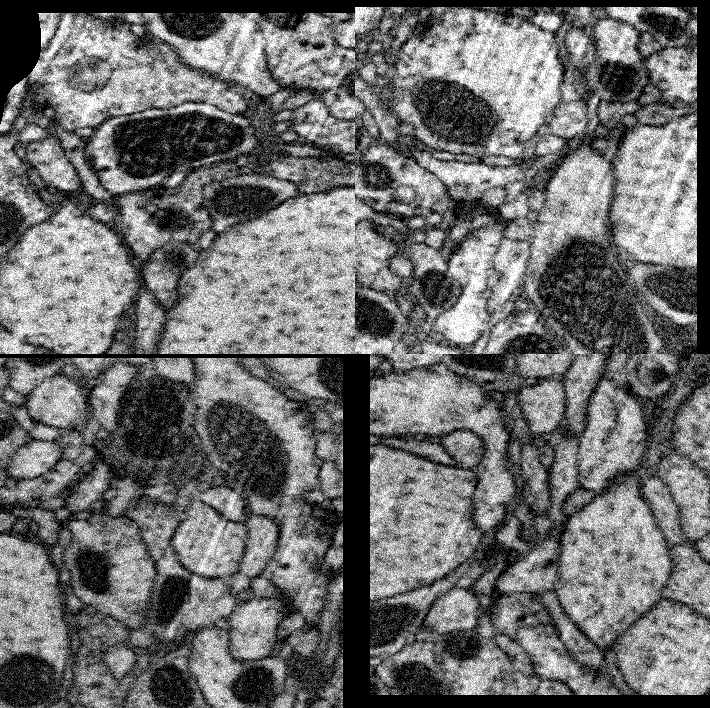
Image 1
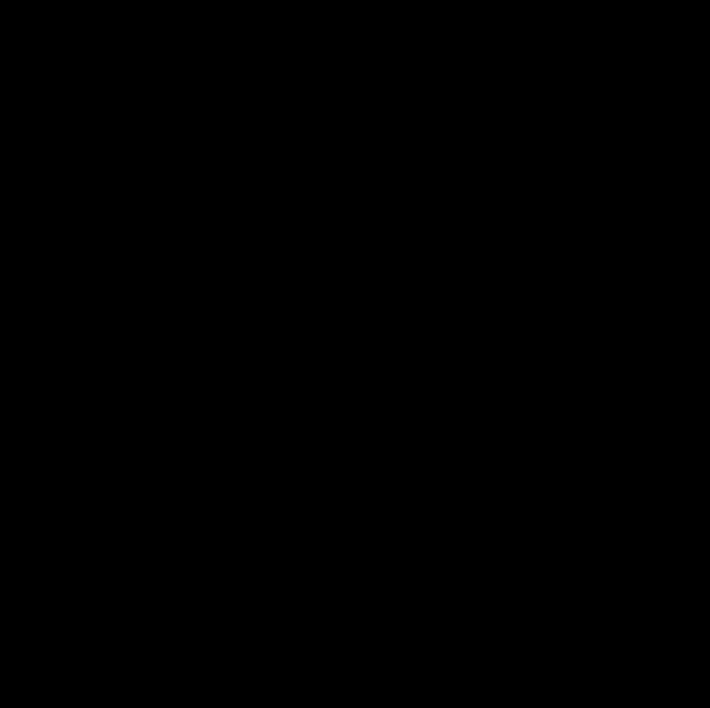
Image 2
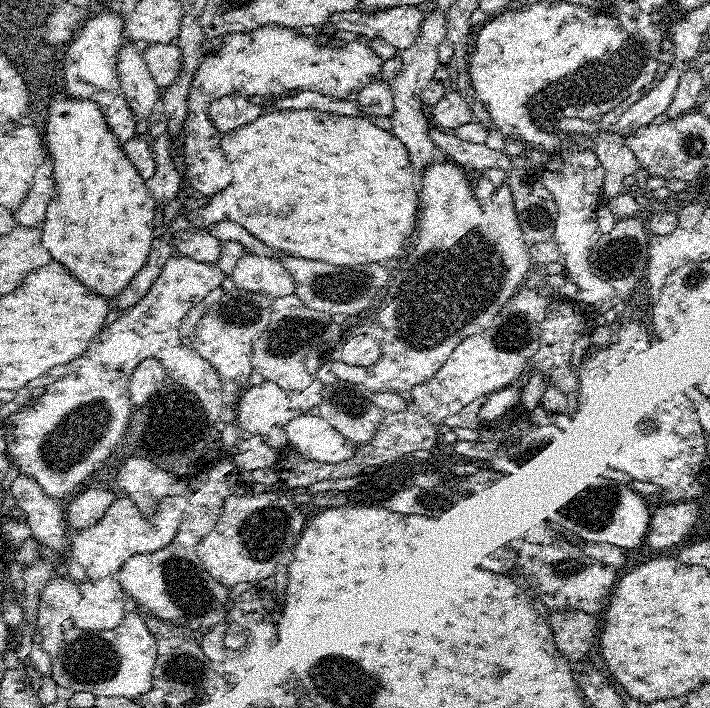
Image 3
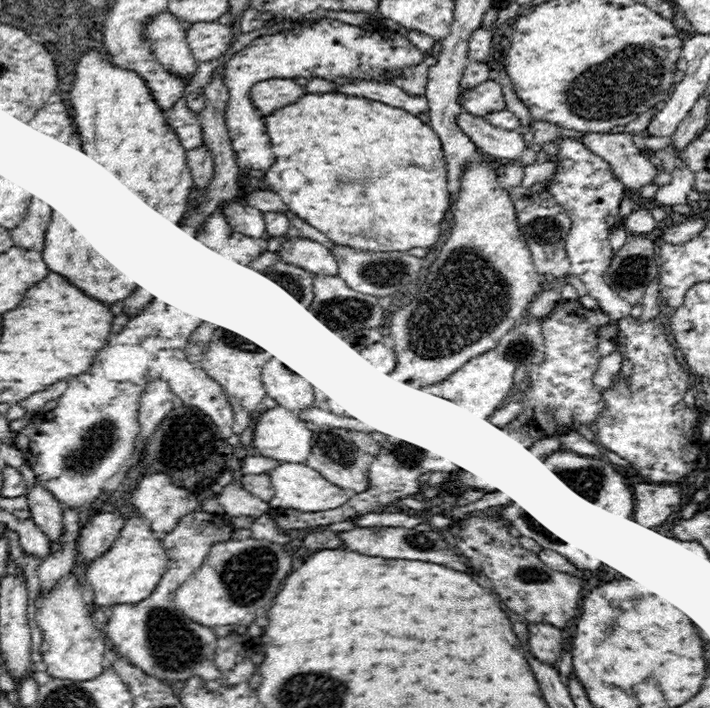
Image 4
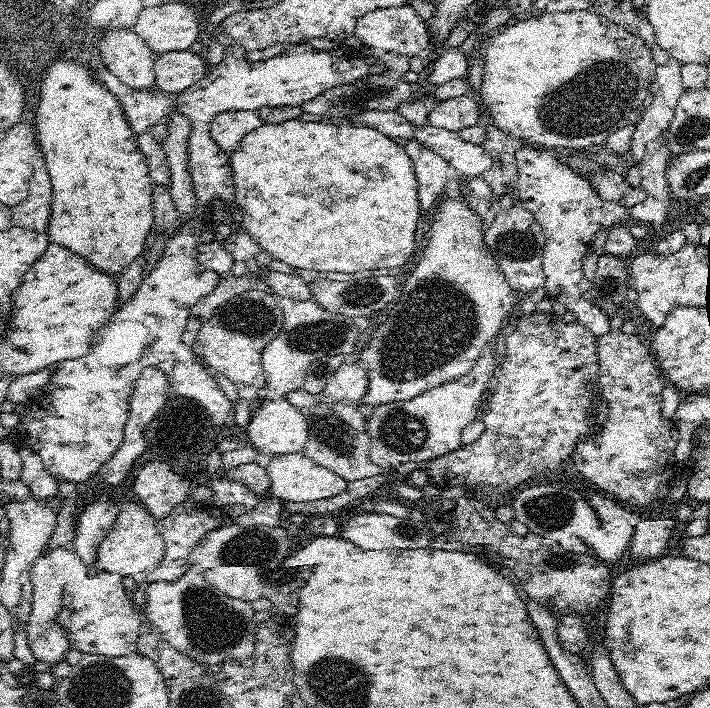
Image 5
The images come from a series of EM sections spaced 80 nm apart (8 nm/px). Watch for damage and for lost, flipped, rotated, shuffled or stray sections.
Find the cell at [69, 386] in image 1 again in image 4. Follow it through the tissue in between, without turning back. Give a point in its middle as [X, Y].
[281, 436]

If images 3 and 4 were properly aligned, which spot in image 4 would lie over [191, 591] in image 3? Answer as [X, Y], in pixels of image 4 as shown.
[169, 637]

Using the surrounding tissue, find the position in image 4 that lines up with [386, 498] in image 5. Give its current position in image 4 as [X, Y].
[393, 512]

